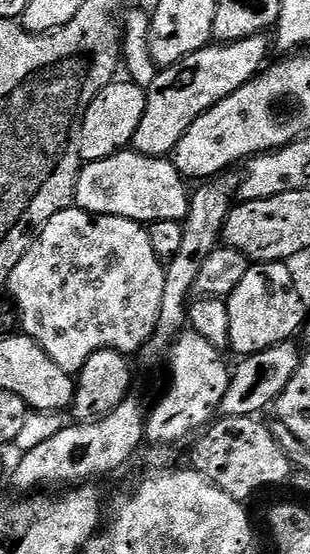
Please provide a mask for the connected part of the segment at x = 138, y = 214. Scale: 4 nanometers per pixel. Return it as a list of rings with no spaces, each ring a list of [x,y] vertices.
[[[124,150],[109,158],[84,163],[79,169],[74,207],[98,216],[124,216],[140,222],[156,220],[184,221],[191,205],[188,181],[170,159],[141,156]]]

